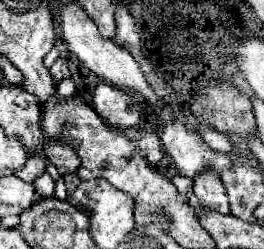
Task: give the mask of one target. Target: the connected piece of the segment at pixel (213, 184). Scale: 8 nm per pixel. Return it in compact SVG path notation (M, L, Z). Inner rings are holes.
M207 168L193 178L193 192L201 200L203 206L213 208L223 215L230 214L225 186L219 178L219 172L215 172L213 168Z

